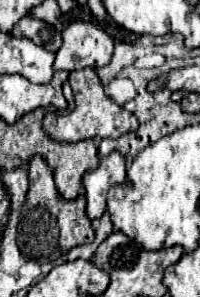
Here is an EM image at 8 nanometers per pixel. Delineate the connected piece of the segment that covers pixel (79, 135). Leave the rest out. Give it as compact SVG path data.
M80 69L80 71L72 71L70 73L70 85L74 89L74 101L76 107L74 111L66 113L64 117L56 115L56 113L46 113L44 117L44 131L48 137L52 137L54 141L82 141L82 139L94 139L94 137L120 137L126 131L134 131L138 129L138 121L134 113L128 113L126 109L122 109L120 105L116 105L106 93L104 93L104 85L100 81L100 77L96 75L94 69Z

